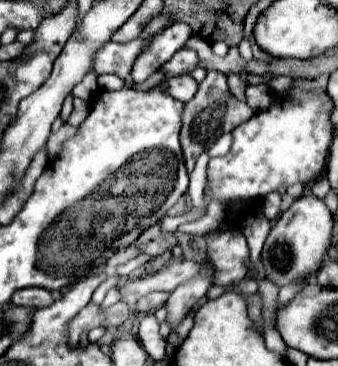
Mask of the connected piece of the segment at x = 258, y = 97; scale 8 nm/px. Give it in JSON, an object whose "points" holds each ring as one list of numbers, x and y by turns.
{"points":[[247,85,245,89,245,97,247,97,247,105,253,109,253,111,263,111,269,107,273,95,271,95,271,89,265,87,265,85]]}

